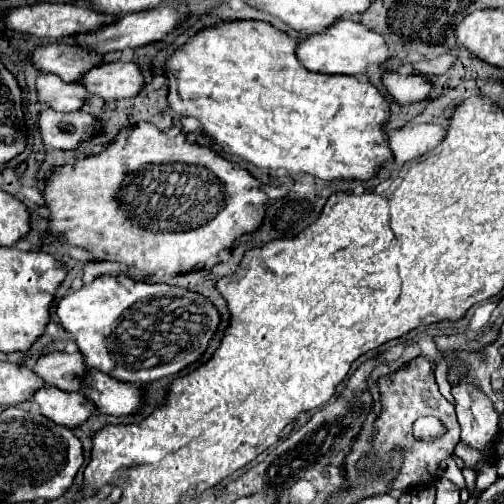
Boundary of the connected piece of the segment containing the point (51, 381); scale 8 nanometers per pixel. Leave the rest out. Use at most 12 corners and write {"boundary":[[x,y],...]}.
{"boundary":[[67,352],[41,356],[33,368],[49,386],[81,390],[89,368]]}

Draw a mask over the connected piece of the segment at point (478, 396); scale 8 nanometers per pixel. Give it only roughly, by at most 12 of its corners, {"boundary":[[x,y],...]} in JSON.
{"boundary":[[471,384],[453,390],[461,442],[473,450],[497,434],[487,396]]}

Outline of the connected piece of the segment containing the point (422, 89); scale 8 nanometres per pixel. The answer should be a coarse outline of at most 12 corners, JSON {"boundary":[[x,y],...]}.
{"boundary":[[387,72],[383,84],[399,104],[415,104],[429,96],[423,76]]}

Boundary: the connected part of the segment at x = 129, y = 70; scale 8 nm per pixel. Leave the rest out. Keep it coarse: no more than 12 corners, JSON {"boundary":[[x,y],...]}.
{"boundary":[[111,62],[79,80],[87,92],[133,98],[143,88],[135,62]]}

